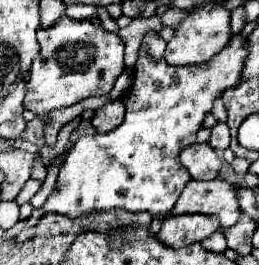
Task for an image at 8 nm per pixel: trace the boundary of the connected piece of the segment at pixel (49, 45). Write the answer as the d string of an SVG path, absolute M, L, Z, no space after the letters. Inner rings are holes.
M60 17L52 27L38 27L38 43L40 43L40 53L32 63L30 71L30 81L28 81L28 93L24 97L24 107L34 111L36 115L46 115L56 109L70 107L86 97L96 97L96 95L108 95L124 71L124 43L116 33L110 33L102 29L100 25L94 25L90 19L70 19L70 17Z

